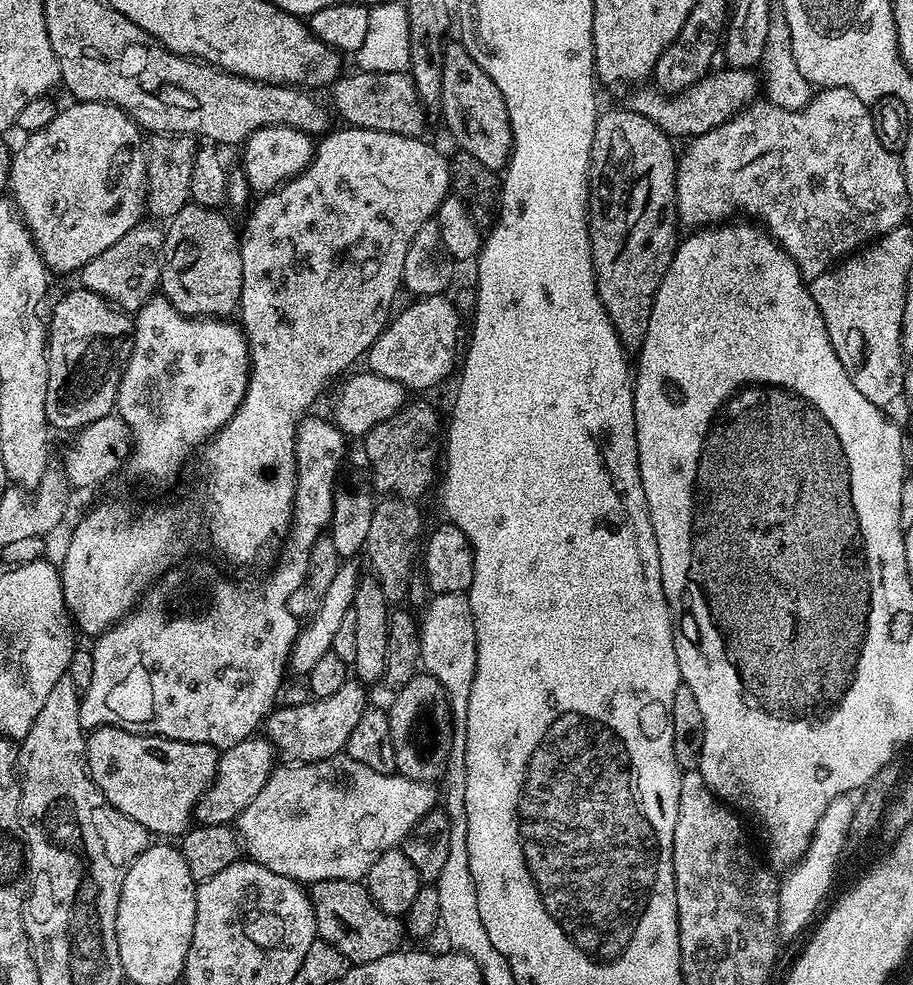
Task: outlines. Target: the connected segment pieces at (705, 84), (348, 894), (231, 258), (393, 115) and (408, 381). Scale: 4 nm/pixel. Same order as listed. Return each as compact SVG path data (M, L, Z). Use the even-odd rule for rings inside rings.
M725 67L724 72L709 71L707 76L701 78L696 84L690 85L688 88L677 92L675 95L668 95L666 92L660 91L655 86L636 86L631 89L632 92L628 96L627 107L633 112L642 114L646 118L650 118L650 122L654 122L669 138L677 138L676 136L684 136L683 138L691 138L700 136L704 132L709 132L711 128L722 126L727 120L731 120L736 113L748 107L757 99L758 93L761 91L762 80L753 69L750 68L730 68Z
M319 880L311 885L312 909L316 919L316 935L334 946L353 965L374 962L401 947L405 925L401 917L383 912L373 902L363 883L355 880Z
M195 202L177 207L166 224L160 270L159 291L182 315L189 318L226 318L237 311L242 290L242 254L237 229L223 216L223 211L204 208Z
M356 70L353 73L353 76L341 75L330 88L330 91L332 91L331 111L335 115L337 112L344 119L341 121L345 125L354 128L393 132L403 136L420 136L423 133L425 109L421 105L420 95L408 72L362 72Z
M447 295L425 296L417 299L416 304L409 308L404 308L391 317L390 323L385 328L382 335L371 344L366 353L367 371L375 375L381 375L382 378L393 379L408 390L413 388L432 388L435 384L440 384L448 375L455 373L458 368L458 356L456 360L456 347L461 347L462 336L460 340L460 312L454 305L448 301Z

